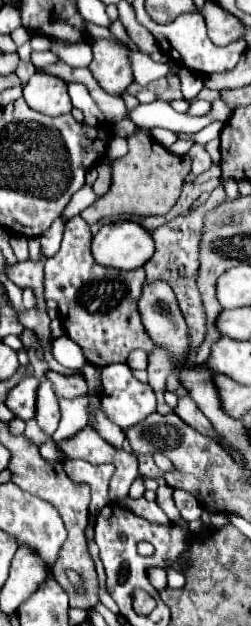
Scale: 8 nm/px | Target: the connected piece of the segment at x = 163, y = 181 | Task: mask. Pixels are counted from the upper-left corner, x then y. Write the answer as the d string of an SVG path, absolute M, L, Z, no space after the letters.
M144 134L130 136L130 152L126 156L118 160L102 158L102 162L112 170L112 184L104 196L80 214L88 224L108 216L164 216L176 204L184 176L190 170L188 156L174 156Z

